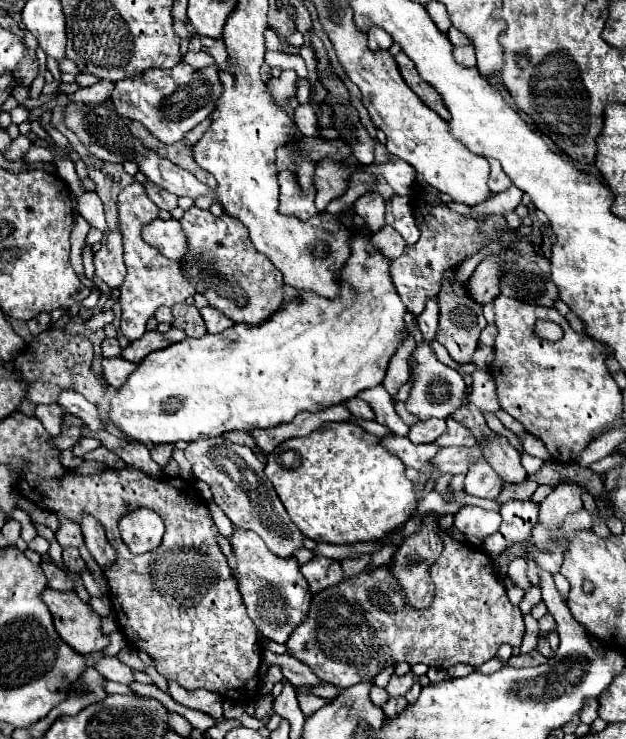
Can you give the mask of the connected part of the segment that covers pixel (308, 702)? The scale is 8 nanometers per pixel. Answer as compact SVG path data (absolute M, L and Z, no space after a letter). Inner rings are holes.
M295 689L295 695L297 695L297 699L299 699L299 707L301 707L301 711L309 717L309 715L313 715L317 709L321 709L323 705L327 705L327 703L331 703L329 699L321 699L321 697L317 697L317 695L313 695L313 693L305 693L303 689Z

